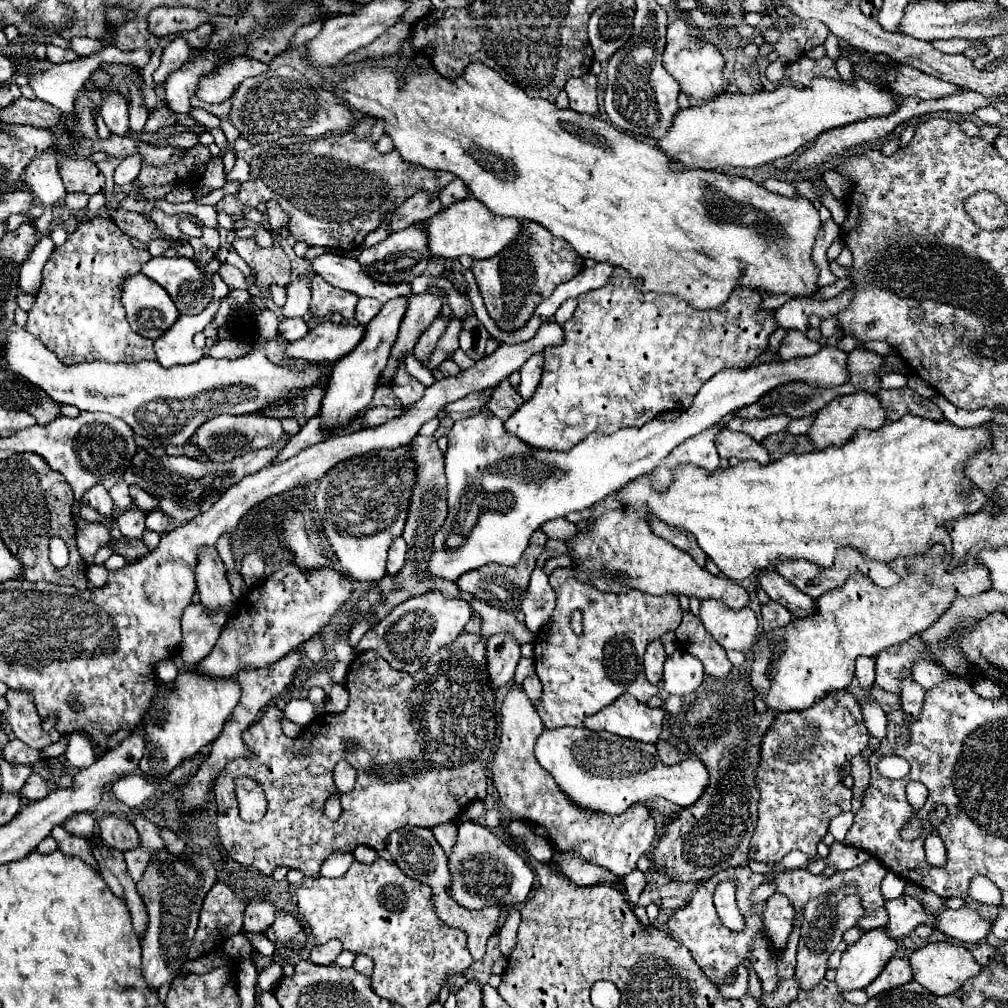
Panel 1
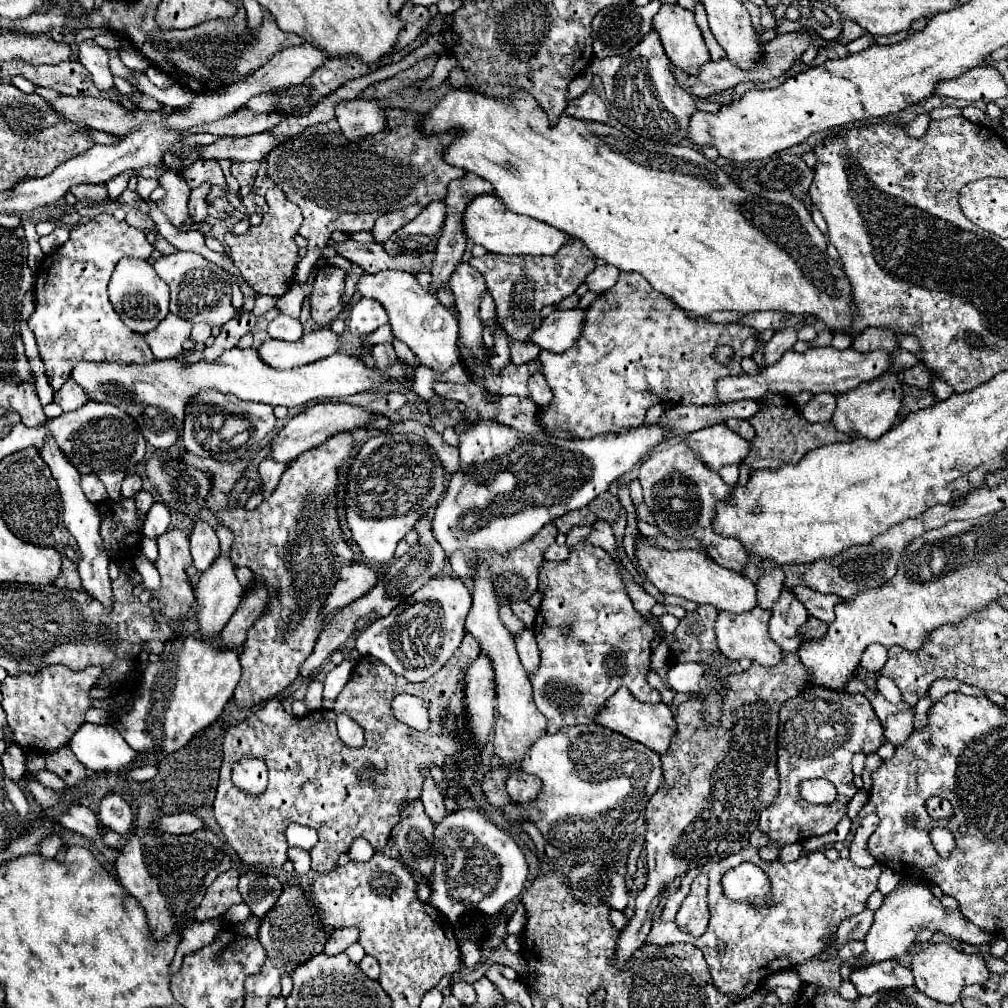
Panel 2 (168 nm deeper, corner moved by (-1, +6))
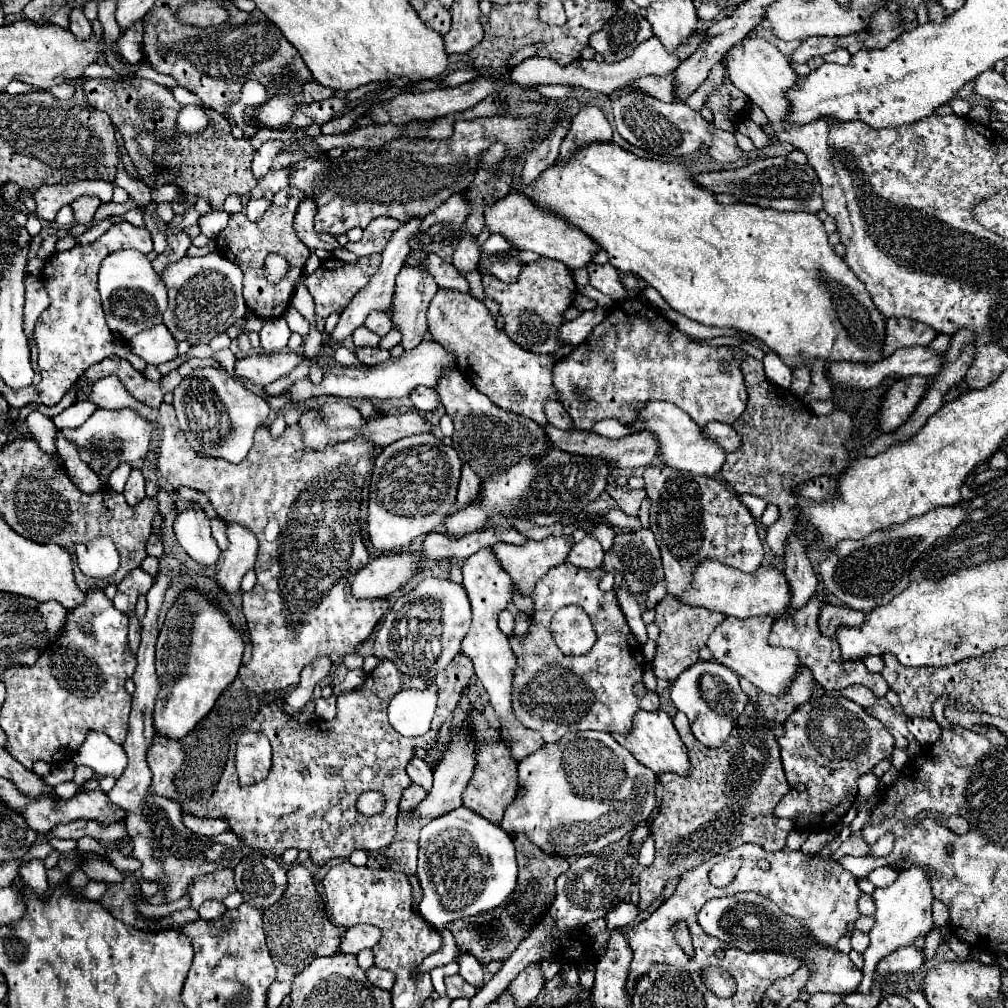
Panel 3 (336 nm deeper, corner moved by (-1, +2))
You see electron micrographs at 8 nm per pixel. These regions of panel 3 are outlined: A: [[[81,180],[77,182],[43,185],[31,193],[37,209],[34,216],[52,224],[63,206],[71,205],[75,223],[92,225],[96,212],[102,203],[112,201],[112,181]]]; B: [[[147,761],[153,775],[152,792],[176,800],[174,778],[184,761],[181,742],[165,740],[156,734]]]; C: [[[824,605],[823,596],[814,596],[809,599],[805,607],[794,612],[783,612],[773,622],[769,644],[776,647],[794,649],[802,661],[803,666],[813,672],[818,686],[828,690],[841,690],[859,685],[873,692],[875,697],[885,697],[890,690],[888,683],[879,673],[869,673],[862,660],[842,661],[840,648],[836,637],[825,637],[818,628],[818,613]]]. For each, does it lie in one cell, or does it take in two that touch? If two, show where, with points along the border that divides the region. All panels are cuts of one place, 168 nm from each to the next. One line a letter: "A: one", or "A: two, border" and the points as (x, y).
A: two, border (102, 202), (93, 194), (82, 194), (71, 204)
B: one
C: one

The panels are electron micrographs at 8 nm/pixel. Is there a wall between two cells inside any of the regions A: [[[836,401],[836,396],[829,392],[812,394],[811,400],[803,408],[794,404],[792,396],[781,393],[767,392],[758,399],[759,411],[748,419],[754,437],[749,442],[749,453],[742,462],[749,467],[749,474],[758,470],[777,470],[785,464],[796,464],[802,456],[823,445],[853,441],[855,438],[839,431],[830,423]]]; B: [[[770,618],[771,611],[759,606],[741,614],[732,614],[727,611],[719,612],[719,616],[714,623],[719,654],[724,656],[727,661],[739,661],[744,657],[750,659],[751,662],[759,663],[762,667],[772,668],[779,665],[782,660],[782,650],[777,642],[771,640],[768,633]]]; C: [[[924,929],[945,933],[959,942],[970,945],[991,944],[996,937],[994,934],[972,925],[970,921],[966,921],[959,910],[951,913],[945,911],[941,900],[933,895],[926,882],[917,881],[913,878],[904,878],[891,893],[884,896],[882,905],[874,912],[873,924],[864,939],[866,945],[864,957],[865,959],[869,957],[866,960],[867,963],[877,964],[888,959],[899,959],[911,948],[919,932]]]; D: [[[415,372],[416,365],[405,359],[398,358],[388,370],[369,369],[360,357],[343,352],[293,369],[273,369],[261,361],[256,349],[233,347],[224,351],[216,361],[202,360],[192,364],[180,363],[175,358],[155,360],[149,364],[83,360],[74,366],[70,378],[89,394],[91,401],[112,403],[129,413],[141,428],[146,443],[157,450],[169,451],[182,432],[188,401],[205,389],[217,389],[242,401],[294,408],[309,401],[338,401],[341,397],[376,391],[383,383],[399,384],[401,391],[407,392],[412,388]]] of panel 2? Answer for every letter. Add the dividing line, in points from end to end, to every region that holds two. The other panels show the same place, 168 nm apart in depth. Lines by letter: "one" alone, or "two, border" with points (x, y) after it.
A: two, border (800, 408), (800, 413), (811, 422), (829, 422)
B: one
C: one
D: one

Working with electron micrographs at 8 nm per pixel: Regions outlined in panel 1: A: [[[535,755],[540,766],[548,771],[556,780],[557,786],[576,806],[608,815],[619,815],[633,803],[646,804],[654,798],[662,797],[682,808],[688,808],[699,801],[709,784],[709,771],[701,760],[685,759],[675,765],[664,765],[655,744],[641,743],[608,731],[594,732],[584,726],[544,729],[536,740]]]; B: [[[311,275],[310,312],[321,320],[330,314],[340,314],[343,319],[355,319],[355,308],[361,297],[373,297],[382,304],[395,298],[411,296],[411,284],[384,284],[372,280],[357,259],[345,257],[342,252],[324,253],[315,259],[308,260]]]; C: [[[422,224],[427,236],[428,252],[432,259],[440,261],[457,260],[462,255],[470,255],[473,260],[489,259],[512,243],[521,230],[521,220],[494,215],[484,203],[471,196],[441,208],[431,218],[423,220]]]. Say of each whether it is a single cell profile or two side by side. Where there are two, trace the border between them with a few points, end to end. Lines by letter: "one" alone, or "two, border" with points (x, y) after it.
A: one
B: two, border (312, 273), (314, 272), (334, 286), (348, 290), (360, 297)
C: one

